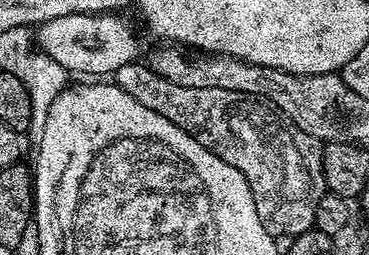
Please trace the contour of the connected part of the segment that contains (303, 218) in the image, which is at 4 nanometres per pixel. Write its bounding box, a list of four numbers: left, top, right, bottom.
[112,60,327,238]

